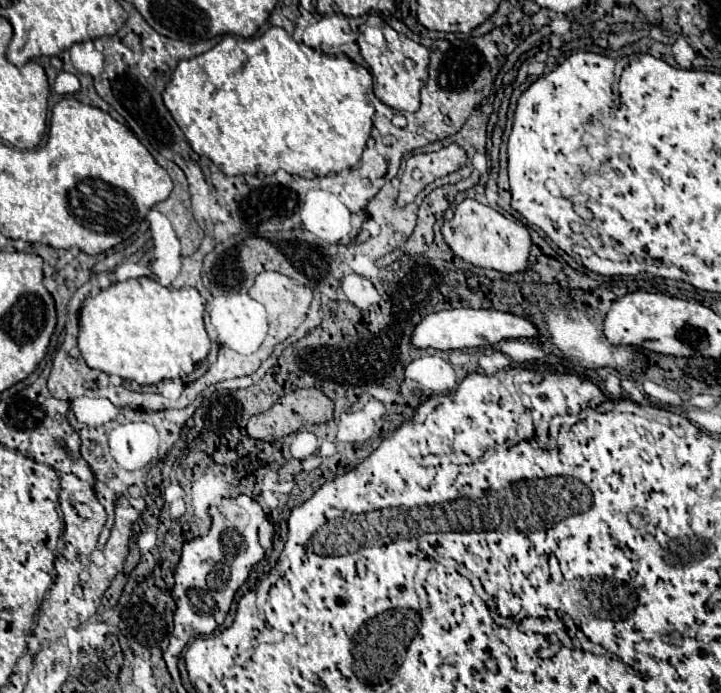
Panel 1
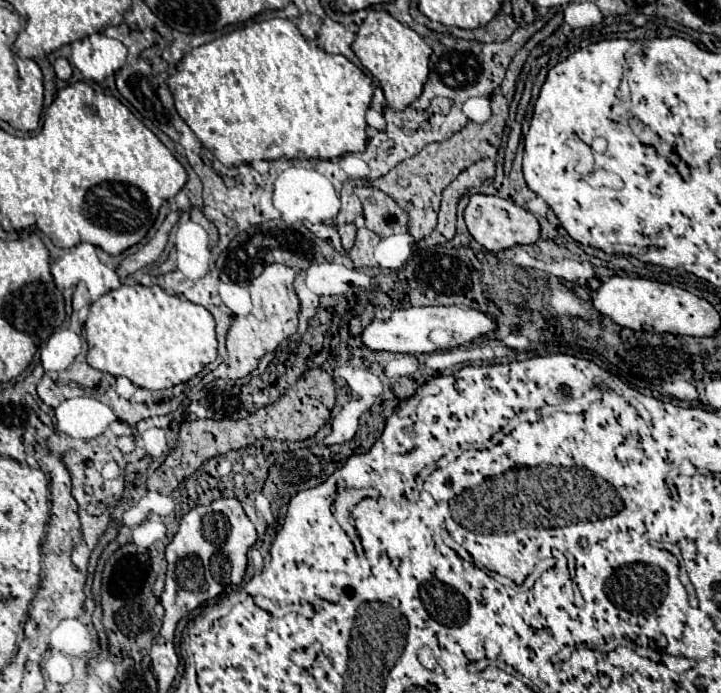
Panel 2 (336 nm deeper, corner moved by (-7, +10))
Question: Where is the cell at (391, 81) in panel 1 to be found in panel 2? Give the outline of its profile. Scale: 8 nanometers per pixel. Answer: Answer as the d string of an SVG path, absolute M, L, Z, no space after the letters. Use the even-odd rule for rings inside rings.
M371 9L367 13L351 47L367 73L379 81L385 99L393 109L401 111L421 95L429 77L431 47L413 29L401 25L385 9Z

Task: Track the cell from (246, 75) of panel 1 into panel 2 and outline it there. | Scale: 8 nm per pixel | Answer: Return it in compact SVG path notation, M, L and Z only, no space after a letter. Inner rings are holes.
M269 19L269 21L263 21L263 23L253 23L253 25L231 31L231 33L211 41L211 43L205 43L205 45L193 49L191 53L187 53L181 59L181 63L177 67L177 73L167 79L167 85L169 85L171 93L173 93L173 97L175 97L175 91L177 91L177 113L191 127L191 131L199 137L199 141L225 167L237 167L237 165L253 163L253 161L259 161L259 159L269 159L271 161L271 159L281 159L281 157L285 157L285 159L335 159L335 157L341 157L345 153L361 153L365 149L365 143L367 143L365 111L369 109L369 103L371 103L373 91L375 91L375 85L373 85L371 77L367 77L347 57L325 53L315 43L309 43L299 33L295 23L291 23L289 19Z

